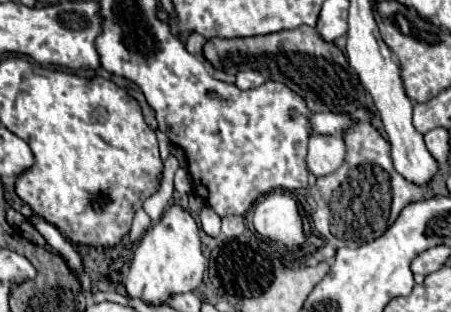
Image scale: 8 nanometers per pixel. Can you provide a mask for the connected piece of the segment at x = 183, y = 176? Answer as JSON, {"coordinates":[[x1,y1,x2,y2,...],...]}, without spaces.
{"coordinates":[[178,169,176,175,174,175,174,189,178,193,188,193,192,189,192,181,190,181,190,175,186,169]]}

